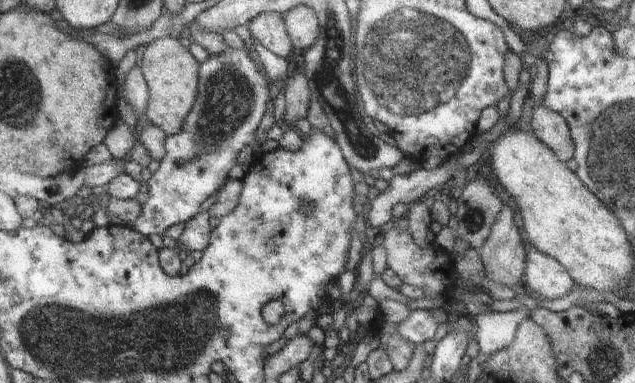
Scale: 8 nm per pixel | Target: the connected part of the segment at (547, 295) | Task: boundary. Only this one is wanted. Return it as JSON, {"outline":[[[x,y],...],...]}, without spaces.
{"outline":[[[535,248],[526,256],[524,282],[530,293],[549,300],[569,294],[575,283],[560,261]]]}

